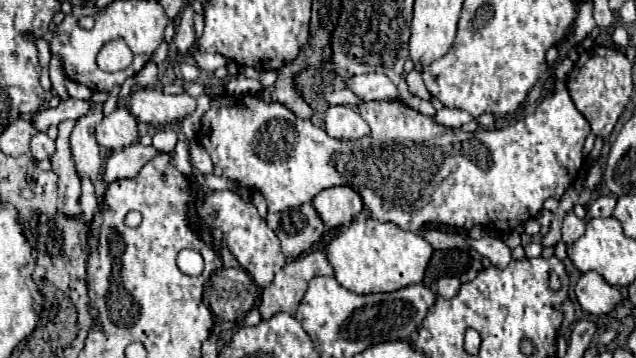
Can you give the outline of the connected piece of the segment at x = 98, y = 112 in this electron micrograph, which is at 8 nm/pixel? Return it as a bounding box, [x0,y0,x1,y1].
[70,108,102,180]

